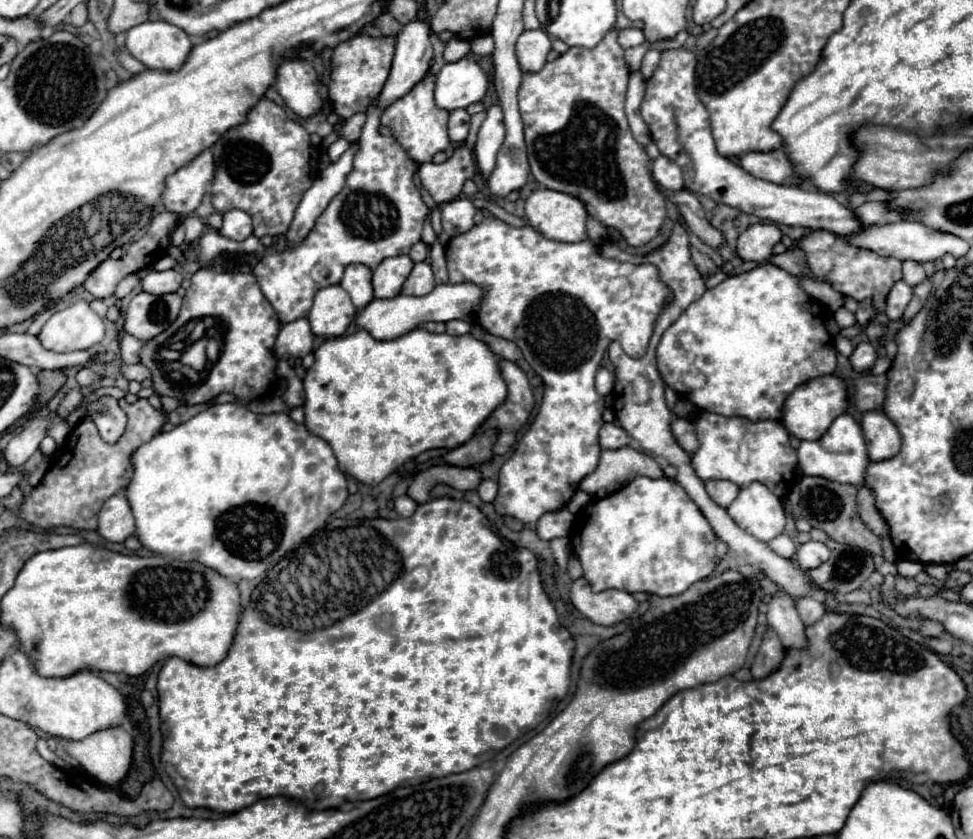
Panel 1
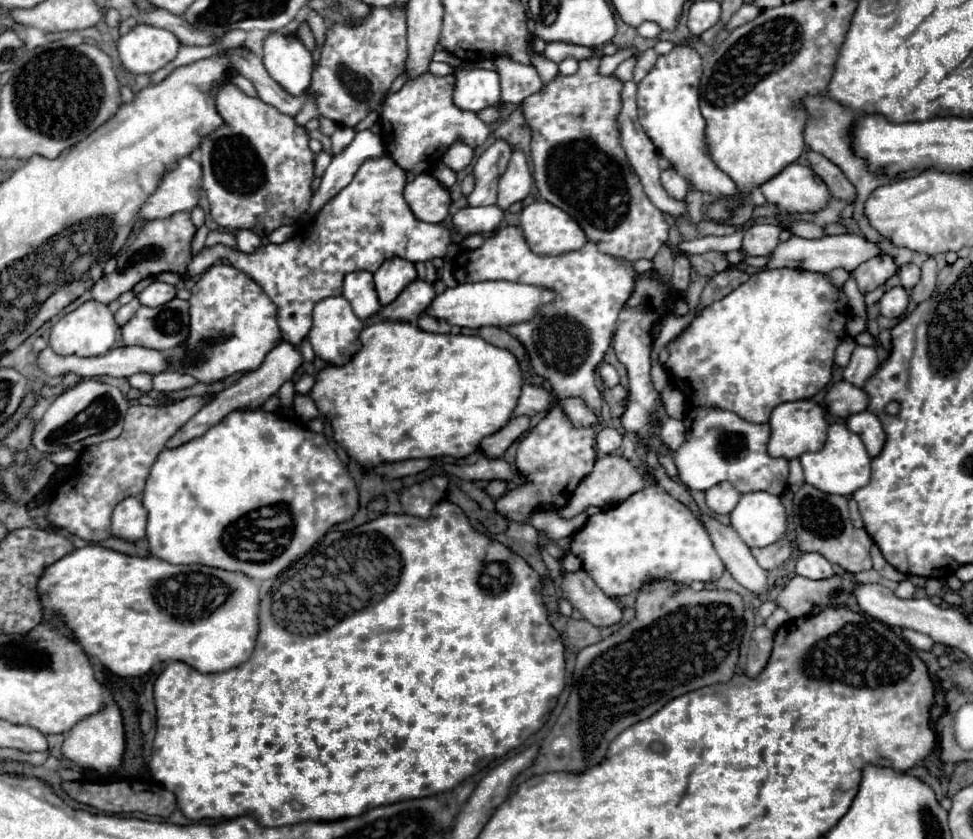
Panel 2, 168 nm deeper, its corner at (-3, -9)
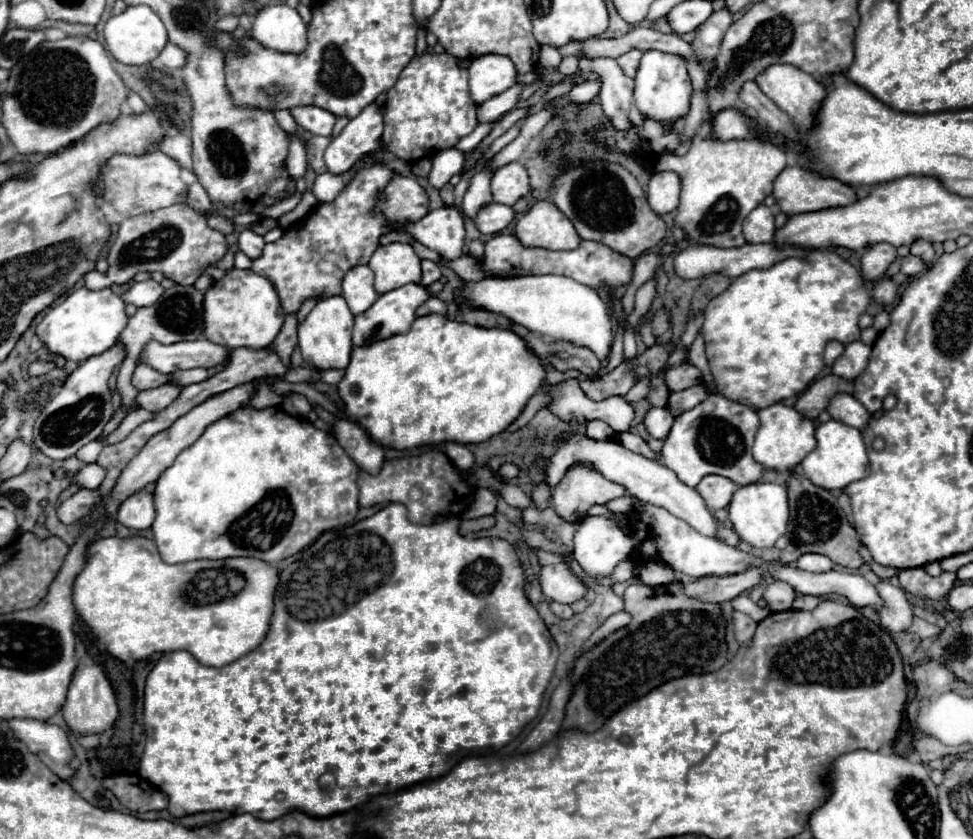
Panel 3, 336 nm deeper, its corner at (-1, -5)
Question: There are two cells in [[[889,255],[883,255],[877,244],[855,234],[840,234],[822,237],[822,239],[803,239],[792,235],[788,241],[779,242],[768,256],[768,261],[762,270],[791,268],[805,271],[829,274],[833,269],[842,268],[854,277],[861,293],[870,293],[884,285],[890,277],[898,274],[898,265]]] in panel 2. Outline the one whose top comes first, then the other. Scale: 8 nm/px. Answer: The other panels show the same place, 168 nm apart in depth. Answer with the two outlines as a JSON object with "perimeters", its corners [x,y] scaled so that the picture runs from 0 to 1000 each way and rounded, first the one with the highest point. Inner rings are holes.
{"perimeters":[[[[813,279],[813,284],[810,287],[801,288],[799,294],[794,297],[783,322],[813,319],[852,327],[856,321],[865,319],[873,323],[873,327],[876,327],[876,323],[881,321],[885,313],[899,305],[906,304],[906,299],[904,299],[901,291],[879,279],[851,279],[845,285],[837,286],[825,285]]],[[[914,304],[899,305],[892,309],[888,313],[885,313],[876,323],[876,330],[881,337],[883,347],[885,349],[894,349],[901,342],[909,340],[915,330],[923,327],[923,316],[918,311]]]]}

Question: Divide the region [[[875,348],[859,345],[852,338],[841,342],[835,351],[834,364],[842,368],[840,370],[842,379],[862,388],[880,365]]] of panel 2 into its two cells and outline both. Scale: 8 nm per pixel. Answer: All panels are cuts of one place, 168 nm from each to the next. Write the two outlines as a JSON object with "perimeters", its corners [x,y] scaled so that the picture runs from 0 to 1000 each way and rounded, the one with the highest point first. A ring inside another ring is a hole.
{"perimeters":[[[[876,403],[864,408],[858,418],[857,434],[864,439],[871,436],[873,434],[875,422],[877,422],[877,418],[879,417],[879,412],[881,412],[881,408]]],[[[879,412],[873,434],[863,441],[863,448],[875,459],[886,462],[904,435],[899,412]]]]}

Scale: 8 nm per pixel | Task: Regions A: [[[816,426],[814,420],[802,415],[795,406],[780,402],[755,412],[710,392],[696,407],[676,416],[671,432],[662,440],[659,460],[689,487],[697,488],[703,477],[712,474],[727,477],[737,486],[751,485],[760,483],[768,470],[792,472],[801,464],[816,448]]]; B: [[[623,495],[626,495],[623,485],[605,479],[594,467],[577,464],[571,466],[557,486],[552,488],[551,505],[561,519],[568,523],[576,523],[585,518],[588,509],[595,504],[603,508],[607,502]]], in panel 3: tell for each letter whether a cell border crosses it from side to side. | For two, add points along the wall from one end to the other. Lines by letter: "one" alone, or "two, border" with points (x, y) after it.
A: two, border (757, 412), (759, 427), (754, 437), (751, 453), (758, 462), (768, 469)
B: one

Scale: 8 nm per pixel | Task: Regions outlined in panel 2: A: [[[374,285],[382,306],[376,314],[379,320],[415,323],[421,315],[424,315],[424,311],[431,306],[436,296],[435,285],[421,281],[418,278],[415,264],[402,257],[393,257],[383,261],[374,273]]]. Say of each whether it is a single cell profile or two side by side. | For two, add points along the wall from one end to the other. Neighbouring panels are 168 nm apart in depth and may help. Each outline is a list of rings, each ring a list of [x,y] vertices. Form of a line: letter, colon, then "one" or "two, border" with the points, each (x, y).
A: two, border (418, 278), (415, 278), (393, 300), (382, 306)

